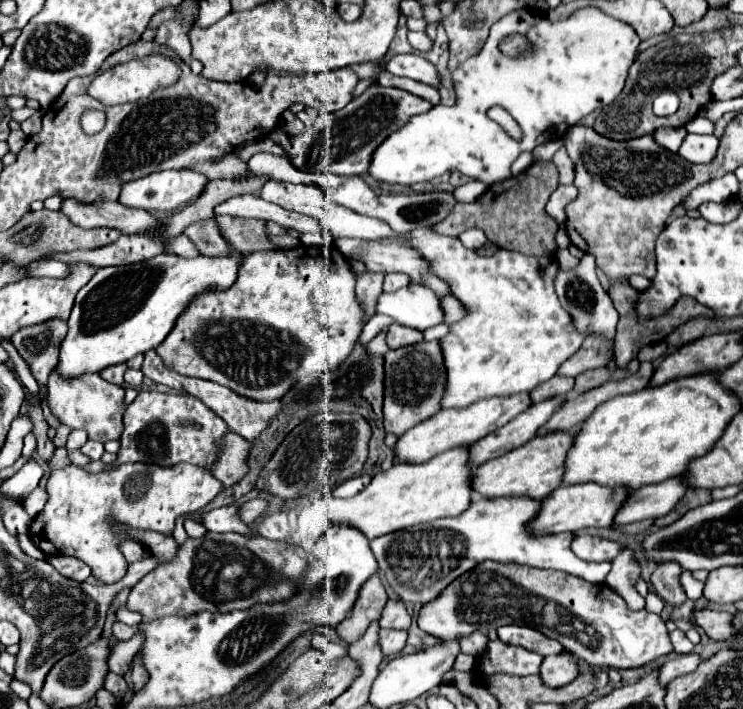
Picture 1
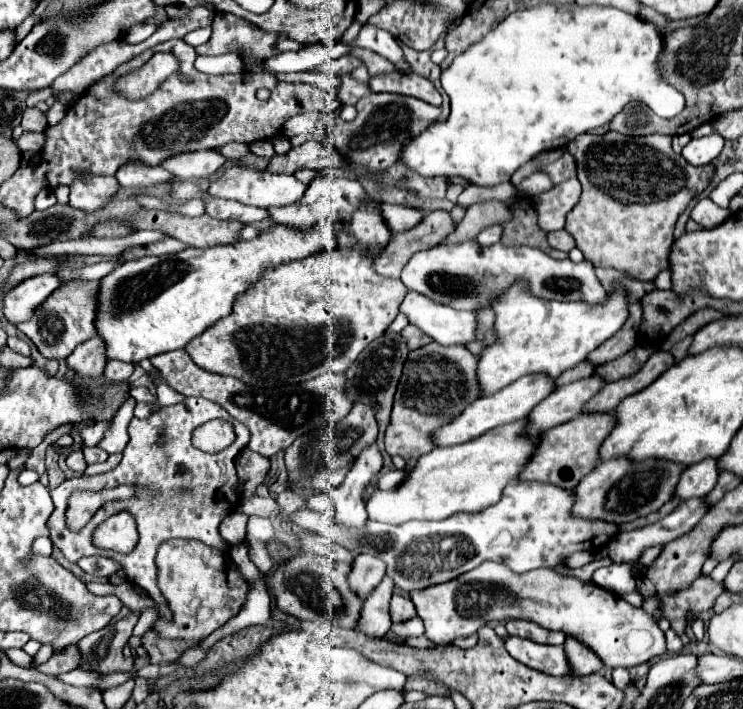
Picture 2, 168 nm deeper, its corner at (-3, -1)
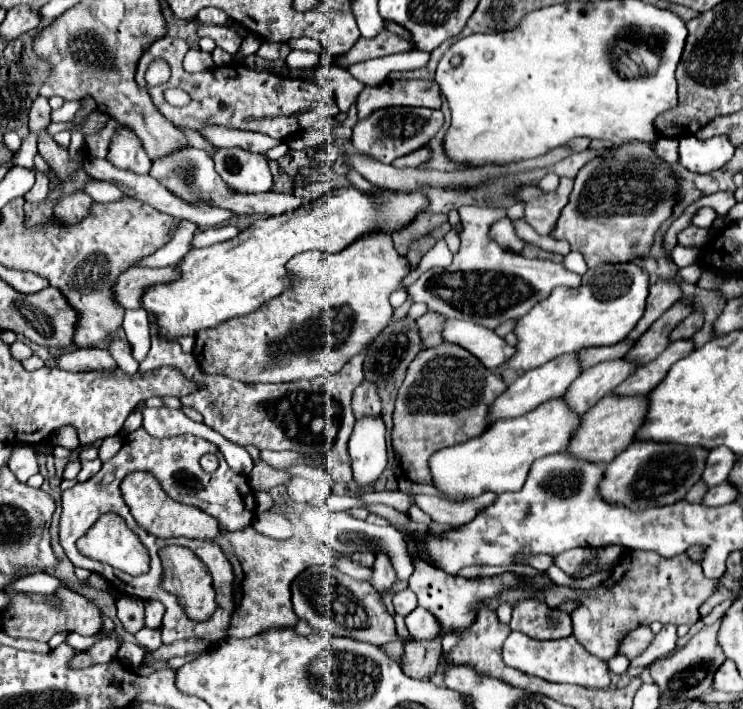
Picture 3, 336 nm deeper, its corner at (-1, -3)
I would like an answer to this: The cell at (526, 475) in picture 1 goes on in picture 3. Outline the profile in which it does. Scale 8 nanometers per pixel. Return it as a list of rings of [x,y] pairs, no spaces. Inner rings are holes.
[[[607,394],[603,400],[595,404],[595,408],[587,410],[587,414],[581,416],[581,424],[573,438],[569,440],[565,452],[575,456],[577,460],[587,460],[593,464],[607,464],[617,454],[621,454],[635,436],[635,430],[643,424],[643,418],[647,414],[647,396],[615,396]]]

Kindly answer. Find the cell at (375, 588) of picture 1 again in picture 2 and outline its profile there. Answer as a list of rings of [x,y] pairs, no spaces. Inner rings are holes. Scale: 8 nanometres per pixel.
[[[359,554],[353,562],[349,584],[353,586],[353,590],[357,590],[357,594],[361,594],[361,598],[367,598],[369,590],[373,590],[373,586],[377,586],[383,576],[385,576],[385,562],[381,562],[381,558]]]

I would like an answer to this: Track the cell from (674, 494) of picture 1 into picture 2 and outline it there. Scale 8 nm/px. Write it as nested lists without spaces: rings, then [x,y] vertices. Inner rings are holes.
[[[705,458],[703,462],[697,462],[685,470],[675,496],[683,500],[689,500],[693,496],[707,496],[717,484],[719,474],[721,470],[717,466],[717,458]]]

